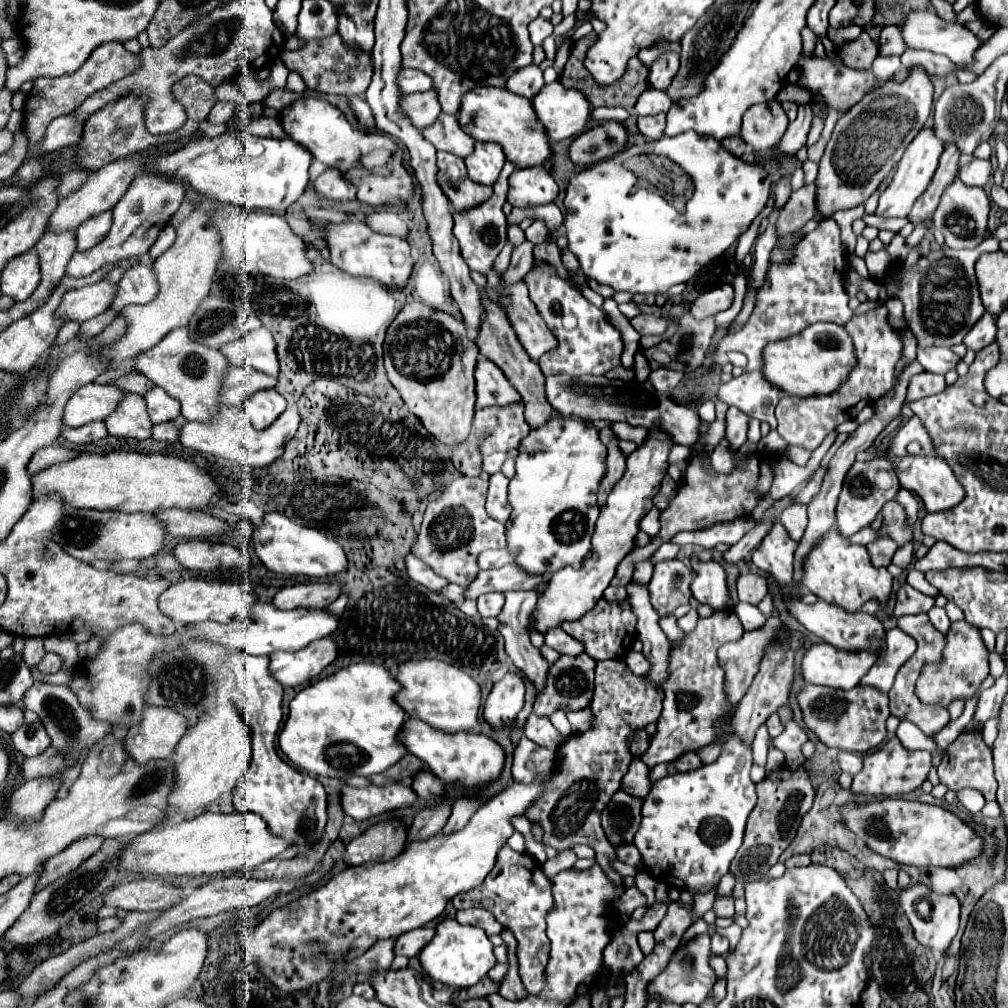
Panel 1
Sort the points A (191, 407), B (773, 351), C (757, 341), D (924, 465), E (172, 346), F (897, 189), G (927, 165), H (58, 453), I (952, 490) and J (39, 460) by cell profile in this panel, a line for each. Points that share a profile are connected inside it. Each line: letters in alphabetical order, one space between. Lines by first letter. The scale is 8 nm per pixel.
A E
B
C
D I
F G
H J

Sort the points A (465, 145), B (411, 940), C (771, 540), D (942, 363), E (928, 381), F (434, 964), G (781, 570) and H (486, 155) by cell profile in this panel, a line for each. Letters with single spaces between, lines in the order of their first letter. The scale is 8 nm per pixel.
A
B
C G
D
E
F
H

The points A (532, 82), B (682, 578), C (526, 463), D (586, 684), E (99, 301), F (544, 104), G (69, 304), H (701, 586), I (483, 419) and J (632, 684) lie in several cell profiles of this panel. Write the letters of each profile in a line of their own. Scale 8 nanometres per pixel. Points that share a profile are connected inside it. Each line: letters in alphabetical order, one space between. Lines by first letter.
A
B
C
D
E G
F
H
I
J

